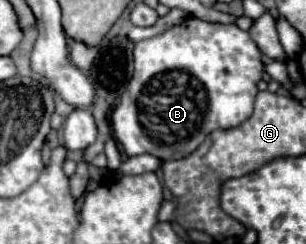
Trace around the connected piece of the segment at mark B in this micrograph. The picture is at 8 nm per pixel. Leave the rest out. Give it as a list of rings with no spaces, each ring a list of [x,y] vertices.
[[[186,17],[184,23],[134,45],[134,75],[110,113],[114,139],[128,157],[150,153],[160,161],[184,159],[192,155],[212,131],[234,129],[252,115],[258,93],[256,83],[262,79],[262,71],[262,55],[248,31],[242,31],[236,25]]]

